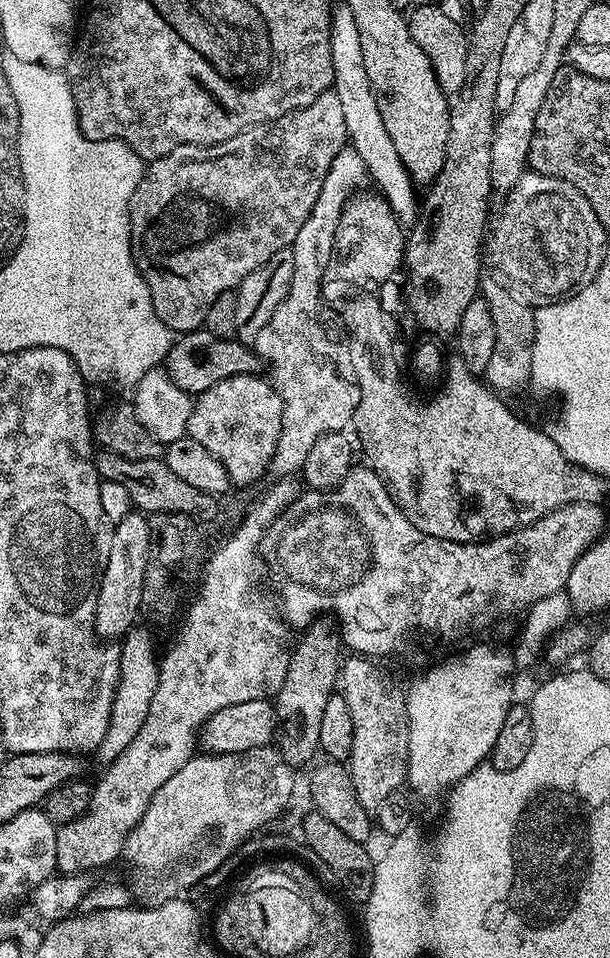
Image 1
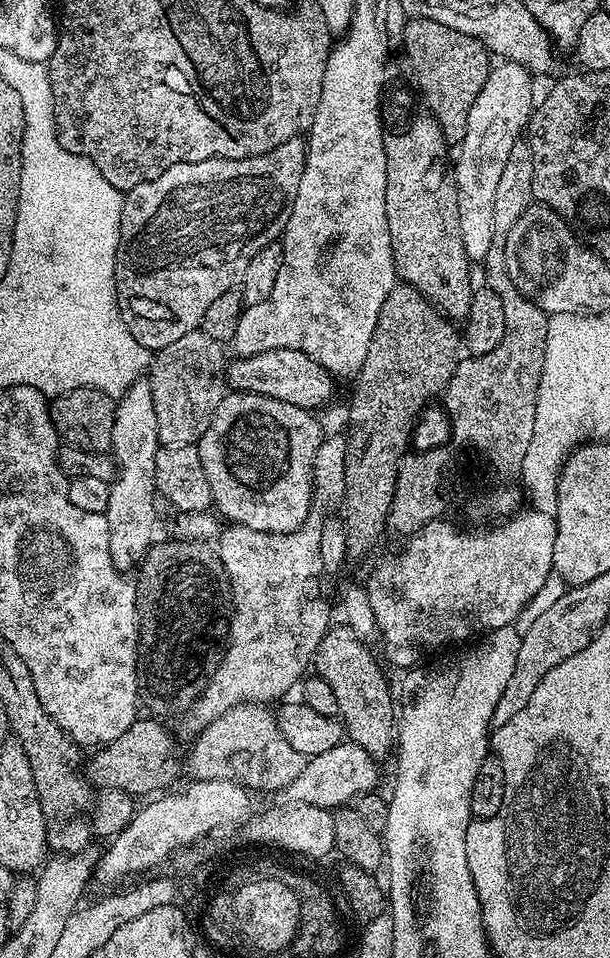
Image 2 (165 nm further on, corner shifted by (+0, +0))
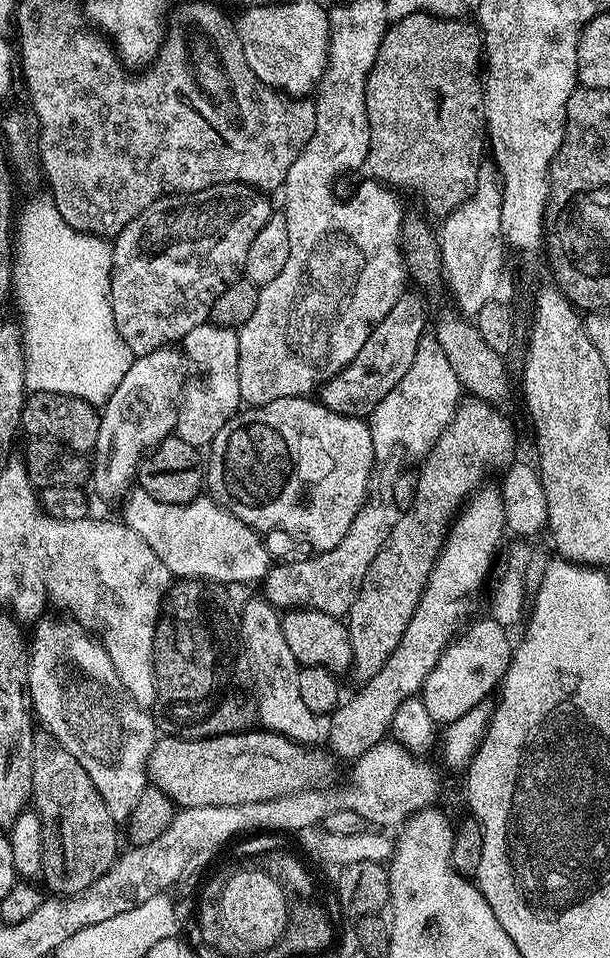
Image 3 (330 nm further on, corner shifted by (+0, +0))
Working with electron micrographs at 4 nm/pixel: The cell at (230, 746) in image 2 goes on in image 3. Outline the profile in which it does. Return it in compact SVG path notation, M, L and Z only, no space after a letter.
M267 599L252 600L243 609L239 609L240 639L246 649L246 656L252 659L252 668L256 671L256 712L260 715L263 727L267 730L283 729L290 736L300 740L315 739L316 729L322 724L318 717L302 702L298 691L298 674L301 665L296 663L294 654L290 654L290 645L286 643L286 634L282 634L281 613Z

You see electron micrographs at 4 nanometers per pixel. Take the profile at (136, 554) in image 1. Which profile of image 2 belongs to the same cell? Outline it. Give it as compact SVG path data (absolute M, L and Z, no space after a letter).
M147 379L131 384L119 397L110 455L116 461L116 479L110 484L110 500L104 511L110 534L110 558L114 566L129 570L143 561L154 543L152 531L156 528L156 479L154 458L161 447L158 438L158 414L154 414L154 398Z

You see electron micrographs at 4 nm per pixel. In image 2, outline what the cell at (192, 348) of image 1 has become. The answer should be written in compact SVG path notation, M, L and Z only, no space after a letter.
M275 348L266 350L262 354L253 356L236 356L229 359L226 364L226 380L237 392L253 392L266 398L274 398L278 402L290 402L290 406L317 410L332 396L332 383L334 377L326 371L314 358L310 358L302 350L290 350L289 348Z

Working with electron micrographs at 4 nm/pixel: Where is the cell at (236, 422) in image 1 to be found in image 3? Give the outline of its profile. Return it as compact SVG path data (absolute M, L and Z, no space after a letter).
M307 395L287 396L271 400L265 404L245 407L231 416L218 430L218 434L212 439L212 443L206 452L206 488L211 499L215 500L230 514L234 514L242 522L246 522L251 528L267 534L277 528L280 532L285 532L288 536L293 536L296 540L301 540L304 544L309 544L316 552L328 552L331 548L336 548L342 538L350 530L350 526L360 507L366 499L367 484L370 479L373 458L372 439L369 436L368 425L363 419L355 416L343 416L334 410L330 410L319 399L310 399Z

